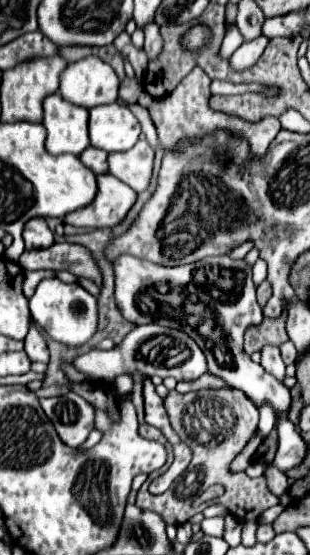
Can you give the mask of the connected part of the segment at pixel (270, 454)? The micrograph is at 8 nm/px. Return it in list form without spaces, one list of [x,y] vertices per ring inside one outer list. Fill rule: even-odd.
[[[272,430],[268,434],[268,438],[258,446],[256,454],[252,456],[252,462],[260,462],[260,464],[268,466],[268,464],[272,464],[274,456],[276,456],[276,430]]]

